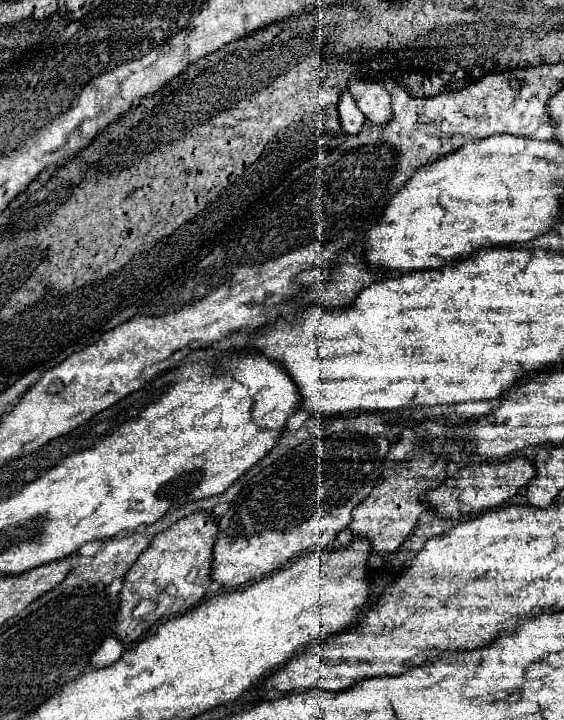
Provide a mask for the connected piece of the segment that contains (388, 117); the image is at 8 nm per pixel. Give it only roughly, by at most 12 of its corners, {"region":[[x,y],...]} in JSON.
{"region":[[353,80],[349,94],[369,122],[393,120],[383,84]]}

